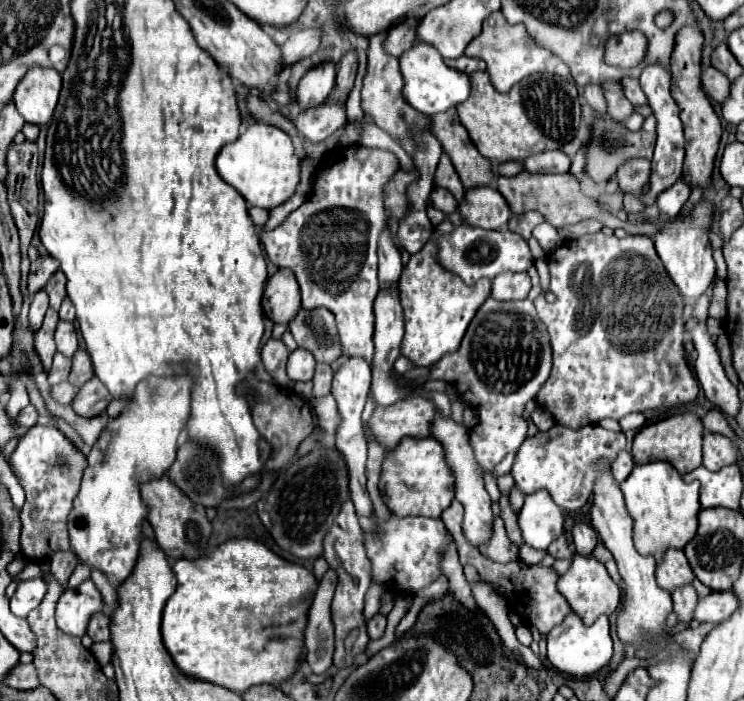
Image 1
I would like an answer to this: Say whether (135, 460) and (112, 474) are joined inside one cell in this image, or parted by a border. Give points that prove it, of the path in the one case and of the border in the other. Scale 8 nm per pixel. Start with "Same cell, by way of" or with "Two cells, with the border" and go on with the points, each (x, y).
Same cell, by way of (125, 468)

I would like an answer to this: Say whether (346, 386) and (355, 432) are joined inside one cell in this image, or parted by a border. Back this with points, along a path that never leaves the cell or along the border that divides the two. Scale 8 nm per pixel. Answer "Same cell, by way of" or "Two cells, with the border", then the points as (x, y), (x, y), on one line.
Same cell, by way of (345, 409)

